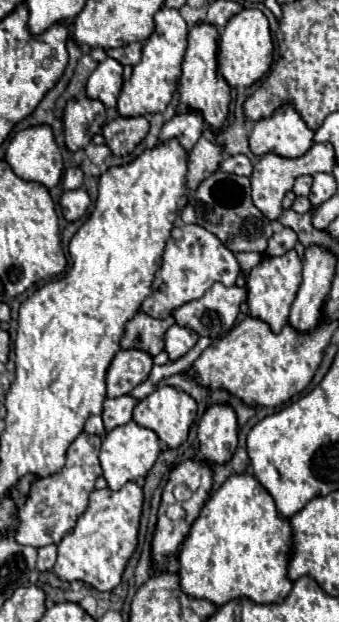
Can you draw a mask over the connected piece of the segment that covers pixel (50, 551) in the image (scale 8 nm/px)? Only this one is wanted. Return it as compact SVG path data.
M50 544L50 546L42 546L38 548L38 572L46 572L46 570L52 570L56 562L56 544Z

